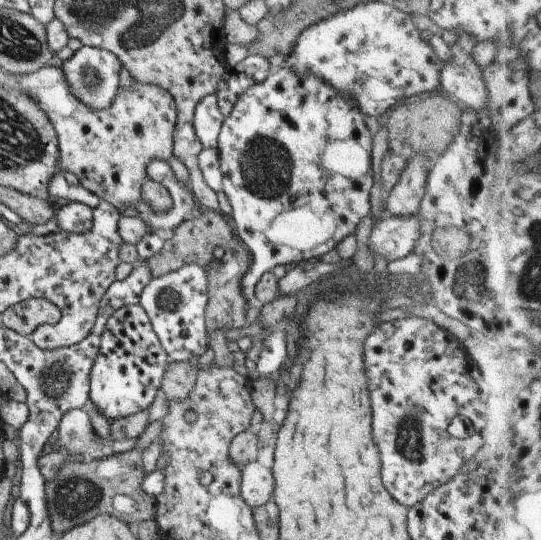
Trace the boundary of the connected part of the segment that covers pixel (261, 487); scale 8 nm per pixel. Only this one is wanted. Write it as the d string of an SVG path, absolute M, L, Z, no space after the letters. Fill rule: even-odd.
M258 461L250 462L241 468L242 481L240 493L243 500L252 508L263 506L275 488L275 480L271 468L263 466Z

